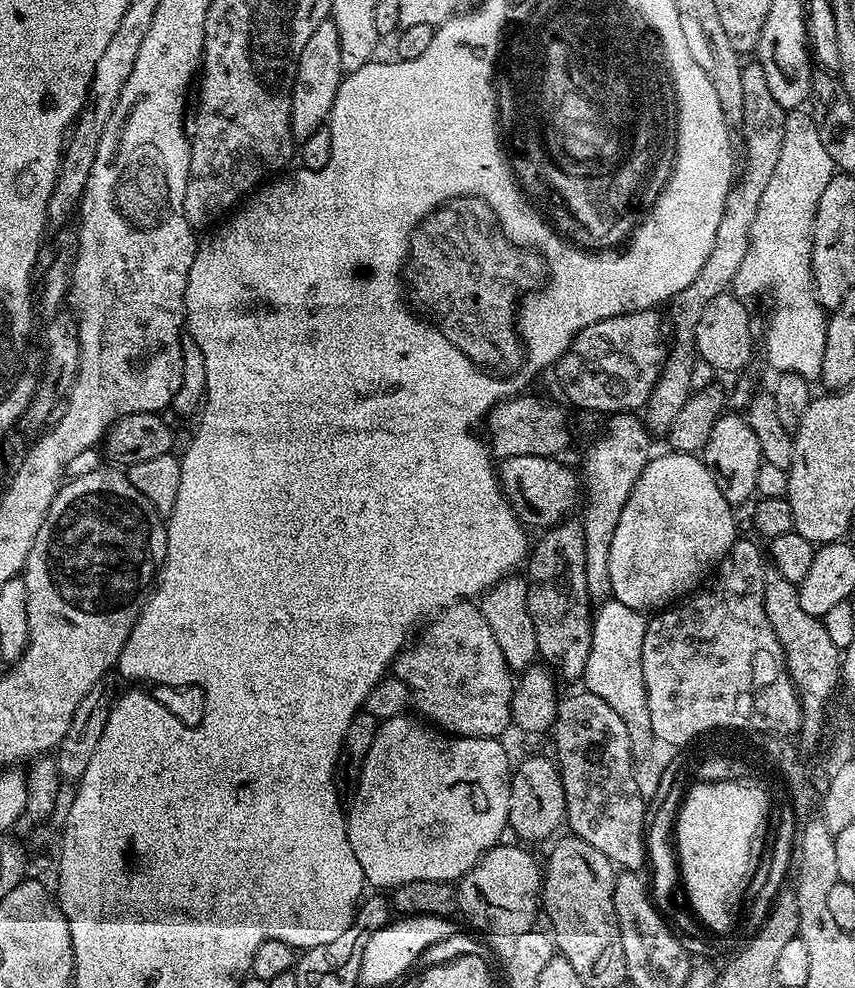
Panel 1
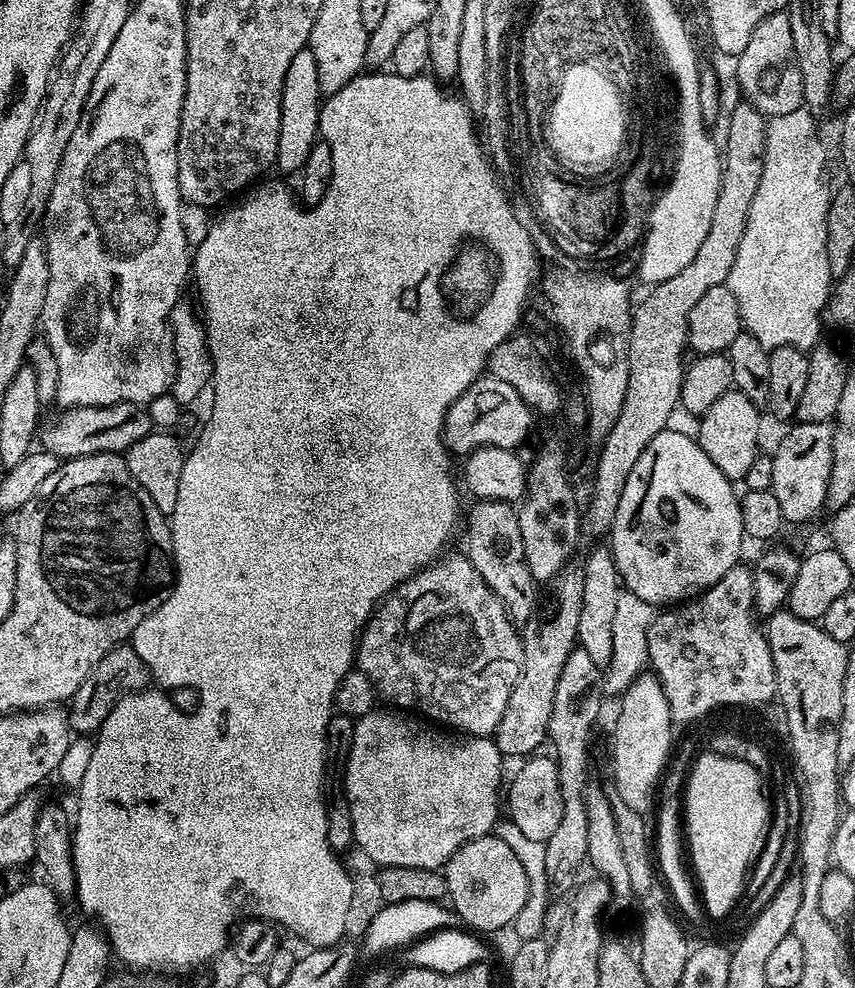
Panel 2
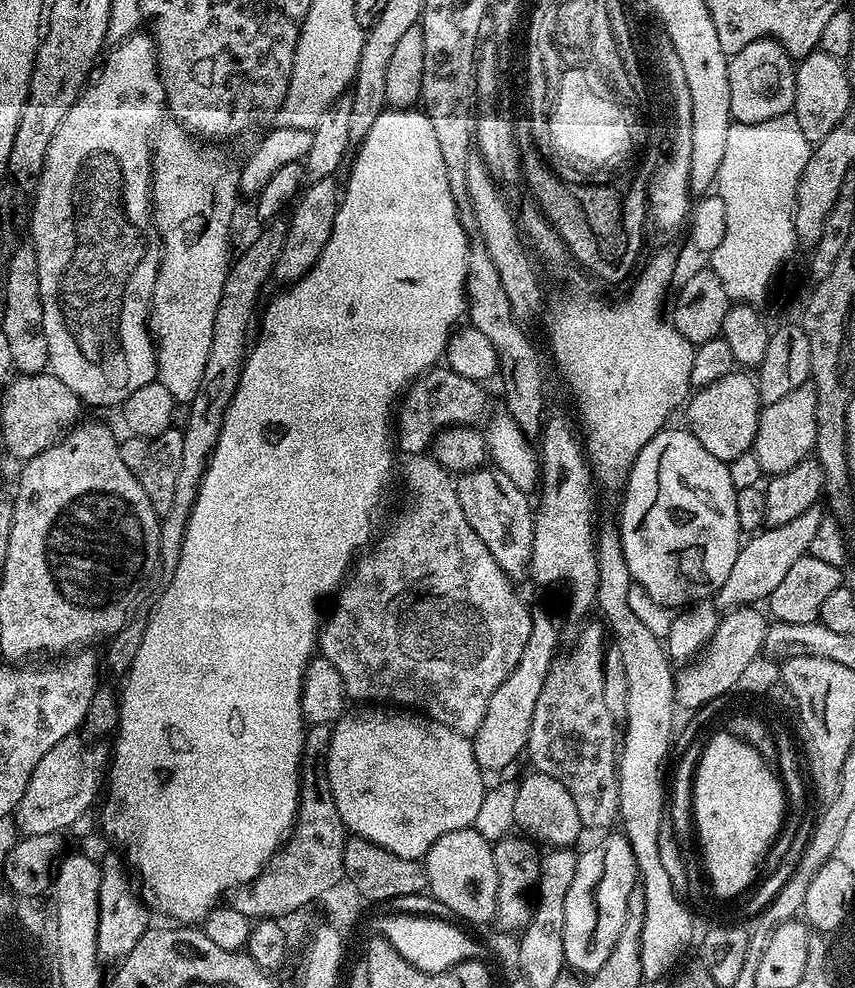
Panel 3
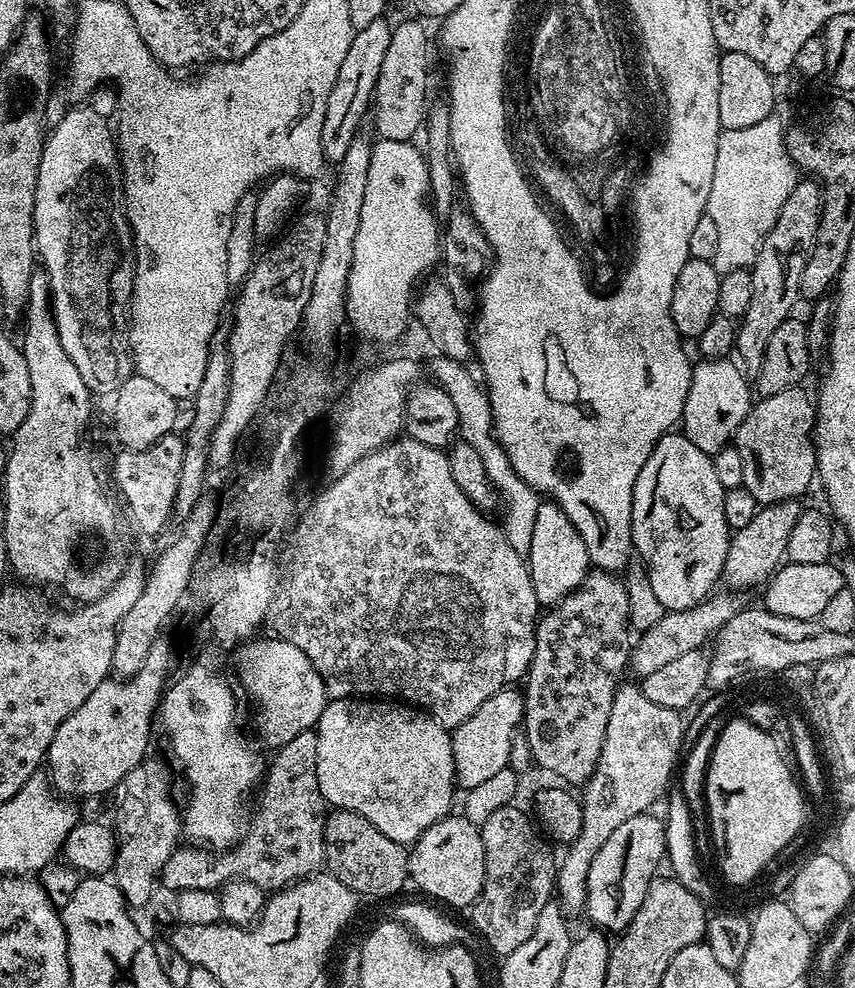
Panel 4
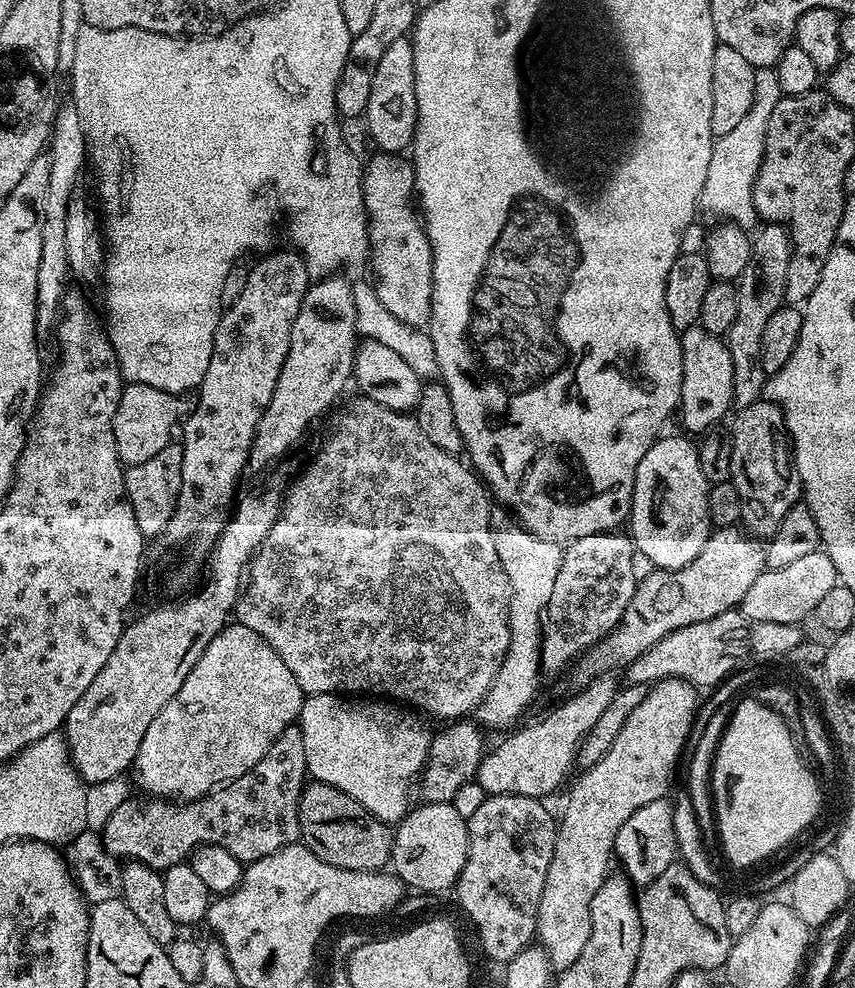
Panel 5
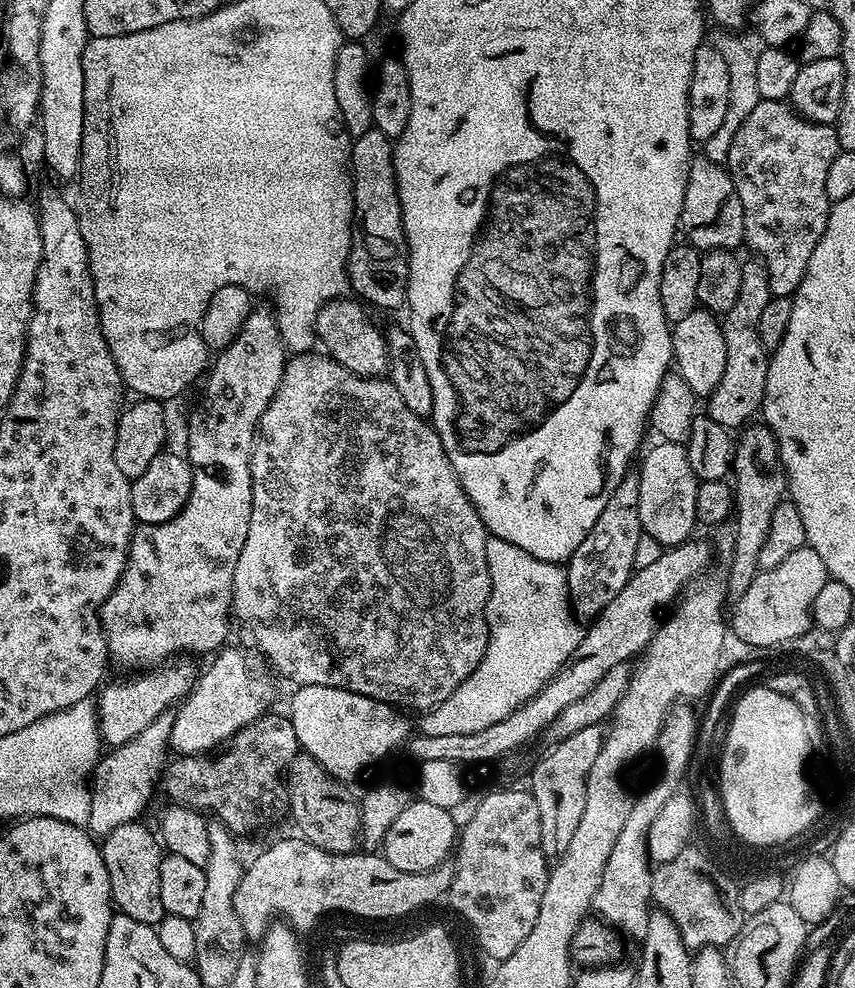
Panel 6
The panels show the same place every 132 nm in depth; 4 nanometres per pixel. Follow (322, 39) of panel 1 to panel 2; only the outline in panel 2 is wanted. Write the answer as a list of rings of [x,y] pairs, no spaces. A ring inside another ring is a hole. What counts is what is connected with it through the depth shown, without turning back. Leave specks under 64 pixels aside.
[[[310,50],[294,54],[294,62],[290,62],[290,70],[286,70],[286,82],[282,86],[282,126],[278,130],[275,162],[277,169],[296,173],[303,169],[306,158],[310,158],[310,150],[320,136],[321,103],[318,62],[314,62],[314,54]]]

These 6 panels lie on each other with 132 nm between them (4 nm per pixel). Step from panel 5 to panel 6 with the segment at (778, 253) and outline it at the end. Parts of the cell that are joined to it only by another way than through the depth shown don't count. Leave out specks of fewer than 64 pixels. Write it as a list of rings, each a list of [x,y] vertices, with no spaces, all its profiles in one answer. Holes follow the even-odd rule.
[[[748,258],[742,263],[742,287],[738,289],[738,302],[723,313],[724,337],[726,338],[726,371],[722,373],[722,382],[707,397],[706,414],[718,422],[719,426],[729,430],[740,430],[761,411],[766,390],[769,353],[758,338],[756,323],[762,318],[762,309],[773,297],[768,281],[768,272],[759,259]]]

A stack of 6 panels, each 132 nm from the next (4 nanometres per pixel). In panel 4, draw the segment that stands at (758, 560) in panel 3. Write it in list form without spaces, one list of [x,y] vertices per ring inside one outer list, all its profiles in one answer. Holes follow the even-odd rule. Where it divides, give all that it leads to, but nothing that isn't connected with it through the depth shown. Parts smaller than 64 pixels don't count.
[[[723,591],[709,595],[707,600],[703,600],[692,608],[682,611],[665,611],[664,616],[658,622],[643,629],[638,642],[635,641],[629,651],[629,669],[631,672],[633,671],[638,675],[638,678],[654,674],[659,667],[674,662],[675,659],[686,654],[689,650],[701,649],[707,639],[709,641],[715,637],[720,628],[726,626],[726,622],[730,622],[730,618],[734,618],[734,614],[738,614],[742,607],[742,601],[736,597],[739,595],[735,591]]]

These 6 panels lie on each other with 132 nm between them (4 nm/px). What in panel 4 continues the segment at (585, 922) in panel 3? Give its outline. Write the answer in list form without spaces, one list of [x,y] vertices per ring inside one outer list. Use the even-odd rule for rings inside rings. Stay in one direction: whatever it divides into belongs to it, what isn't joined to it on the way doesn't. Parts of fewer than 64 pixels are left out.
[[[639,812],[636,816],[626,818],[606,842],[594,854],[594,862],[590,862],[590,870],[586,878],[586,898],[583,911],[588,912],[589,925],[603,930],[605,933],[623,933],[628,923],[638,914],[638,906],[642,906],[642,898],[646,898],[646,890],[657,879],[656,871],[666,860],[665,821],[658,815]]]

